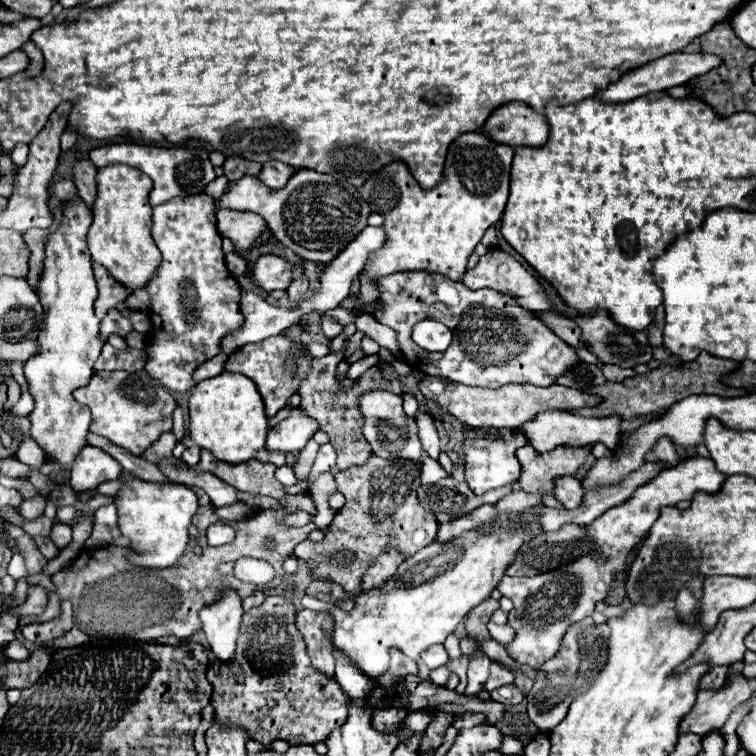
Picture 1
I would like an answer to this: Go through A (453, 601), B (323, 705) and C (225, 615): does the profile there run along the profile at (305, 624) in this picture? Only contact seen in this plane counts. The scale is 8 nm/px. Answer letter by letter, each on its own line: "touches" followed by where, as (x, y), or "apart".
A: touches (332, 635)
B: touches (307, 651)
C: apart

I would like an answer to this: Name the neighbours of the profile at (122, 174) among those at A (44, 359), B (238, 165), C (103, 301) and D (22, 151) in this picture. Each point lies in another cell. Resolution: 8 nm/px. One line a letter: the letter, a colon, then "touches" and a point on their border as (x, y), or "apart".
A: touches (86, 238)
B: apart
C: touches (111, 277)
D: apart

